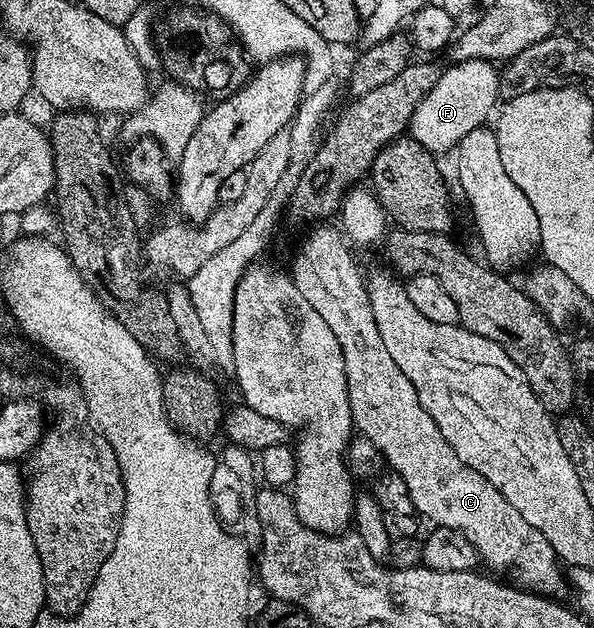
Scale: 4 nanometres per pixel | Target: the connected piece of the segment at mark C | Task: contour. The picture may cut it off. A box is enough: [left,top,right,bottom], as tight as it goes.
[289,222,565,594]

